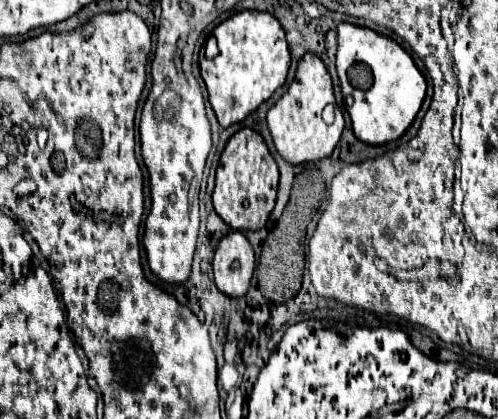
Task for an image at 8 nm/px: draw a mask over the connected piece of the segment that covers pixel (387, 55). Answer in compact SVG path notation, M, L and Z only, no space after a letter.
M339 23L337 33L337 71L355 137L369 145L399 139L421 109L427 91L425 77L411 55L393 39L351 23Z

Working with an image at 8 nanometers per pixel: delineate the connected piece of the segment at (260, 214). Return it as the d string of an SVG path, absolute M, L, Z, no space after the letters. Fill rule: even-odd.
M249 127L237 131L227 141L217 167L217 181L213 191L213 207L217 215L231 229L239 229L239 231L263 229L275 207L277 187L279 187L279 169L263 137Z

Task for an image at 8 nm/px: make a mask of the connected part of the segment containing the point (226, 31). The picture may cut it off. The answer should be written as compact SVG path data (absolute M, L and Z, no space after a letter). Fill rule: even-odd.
M239 11L217 25L213 35L219 41L219 55L211 61L201 55L199 69L219 125L229 127L243 121L285 83L291 57L281 23L263 11Z

